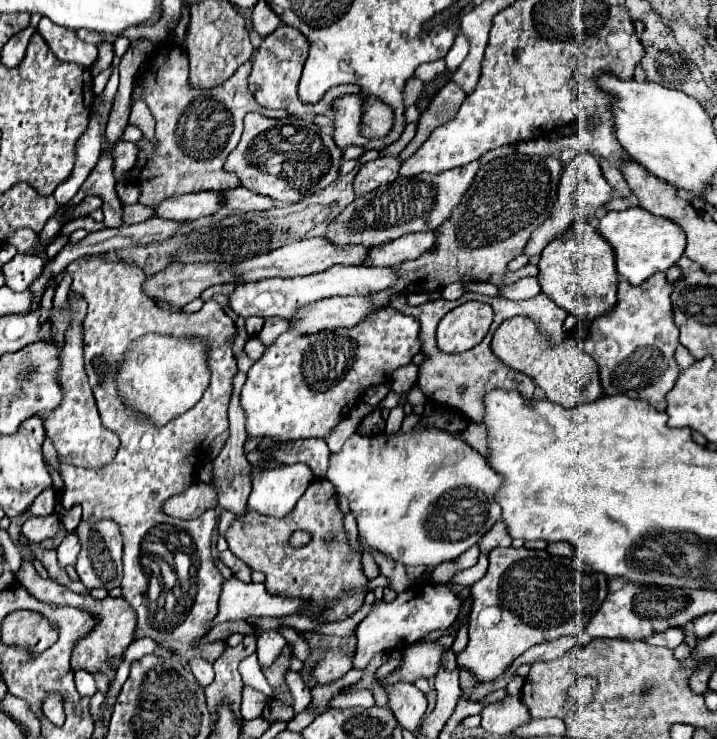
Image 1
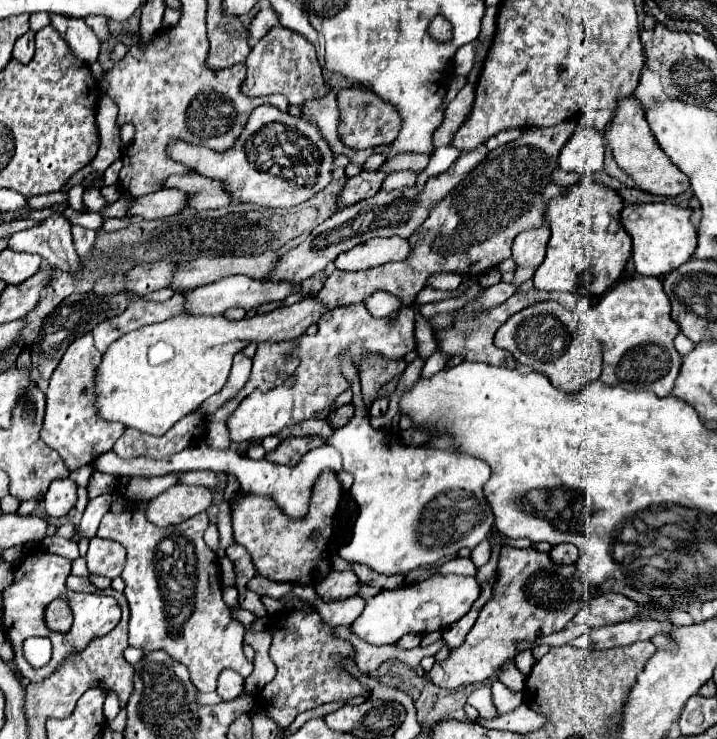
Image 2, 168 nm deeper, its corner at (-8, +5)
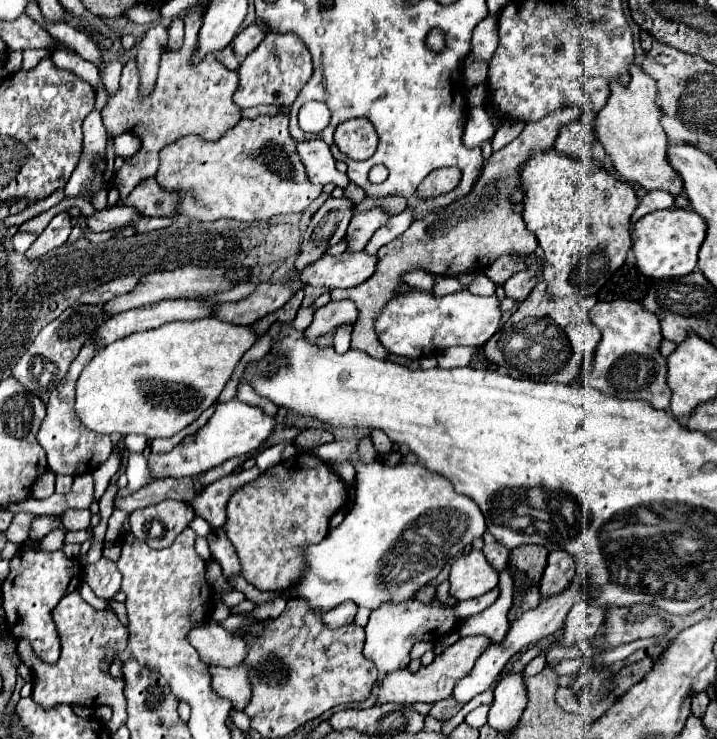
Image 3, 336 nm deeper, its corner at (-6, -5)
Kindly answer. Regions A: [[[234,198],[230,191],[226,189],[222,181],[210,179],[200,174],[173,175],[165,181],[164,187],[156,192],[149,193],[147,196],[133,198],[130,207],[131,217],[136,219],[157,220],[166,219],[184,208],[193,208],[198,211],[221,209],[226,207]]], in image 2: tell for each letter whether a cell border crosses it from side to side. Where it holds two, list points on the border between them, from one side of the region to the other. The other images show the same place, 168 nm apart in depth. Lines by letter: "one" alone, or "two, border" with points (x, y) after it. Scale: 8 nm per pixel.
A: two, border (164, 187), (178, 188), (188, 198), (188, 207)

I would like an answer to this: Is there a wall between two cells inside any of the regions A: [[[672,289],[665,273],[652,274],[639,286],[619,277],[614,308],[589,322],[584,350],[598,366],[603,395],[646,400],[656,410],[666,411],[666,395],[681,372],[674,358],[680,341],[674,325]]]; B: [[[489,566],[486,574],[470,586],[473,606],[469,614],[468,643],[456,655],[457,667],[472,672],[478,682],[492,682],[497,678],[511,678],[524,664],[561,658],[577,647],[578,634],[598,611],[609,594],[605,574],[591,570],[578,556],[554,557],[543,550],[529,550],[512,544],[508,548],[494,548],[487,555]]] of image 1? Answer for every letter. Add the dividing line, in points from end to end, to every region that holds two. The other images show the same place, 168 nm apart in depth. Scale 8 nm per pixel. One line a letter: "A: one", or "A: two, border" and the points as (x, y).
A: one
B: two, border (576, 637), (561, 635), (554, 639), (535, 643), (510, 665), (503, 676)

